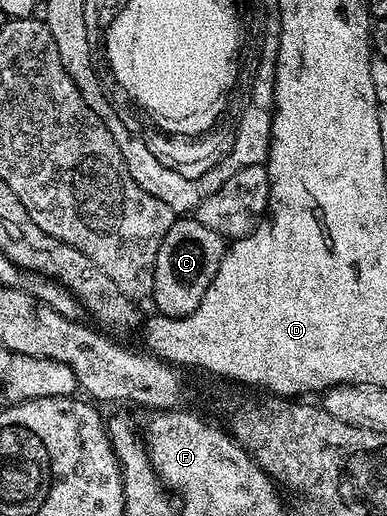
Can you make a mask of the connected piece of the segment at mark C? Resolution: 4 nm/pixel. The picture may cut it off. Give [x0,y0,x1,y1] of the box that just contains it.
[151,217,227,318]

